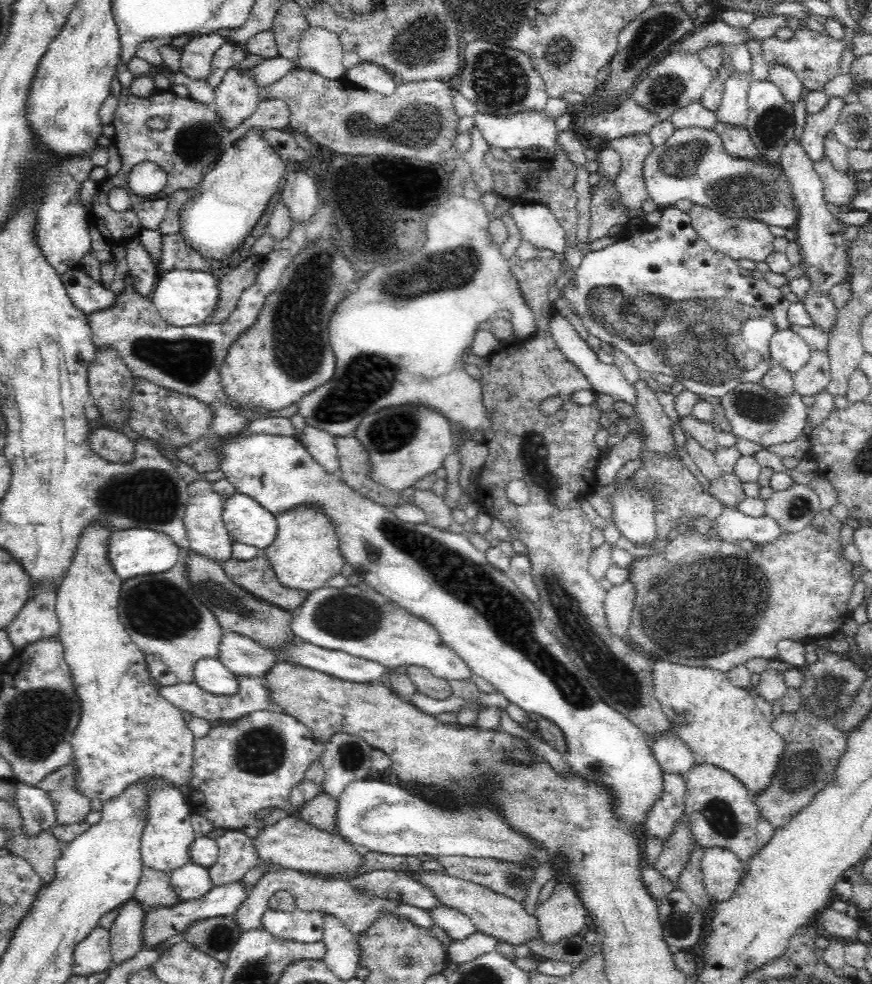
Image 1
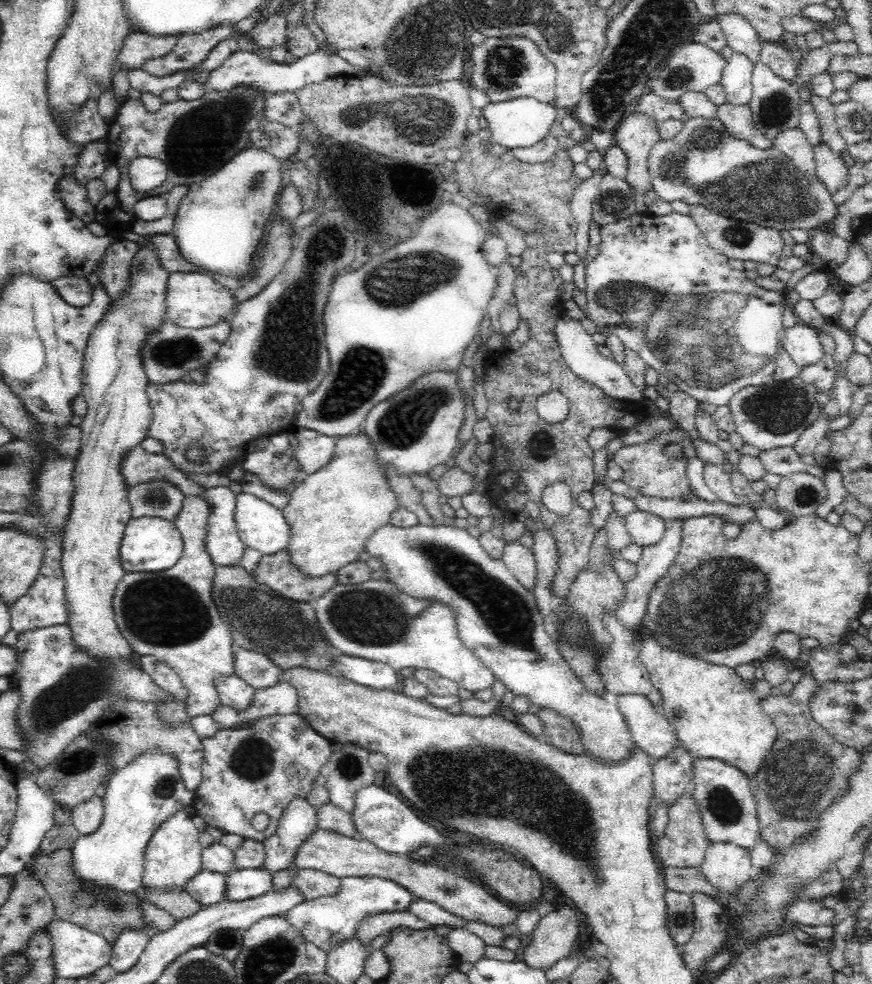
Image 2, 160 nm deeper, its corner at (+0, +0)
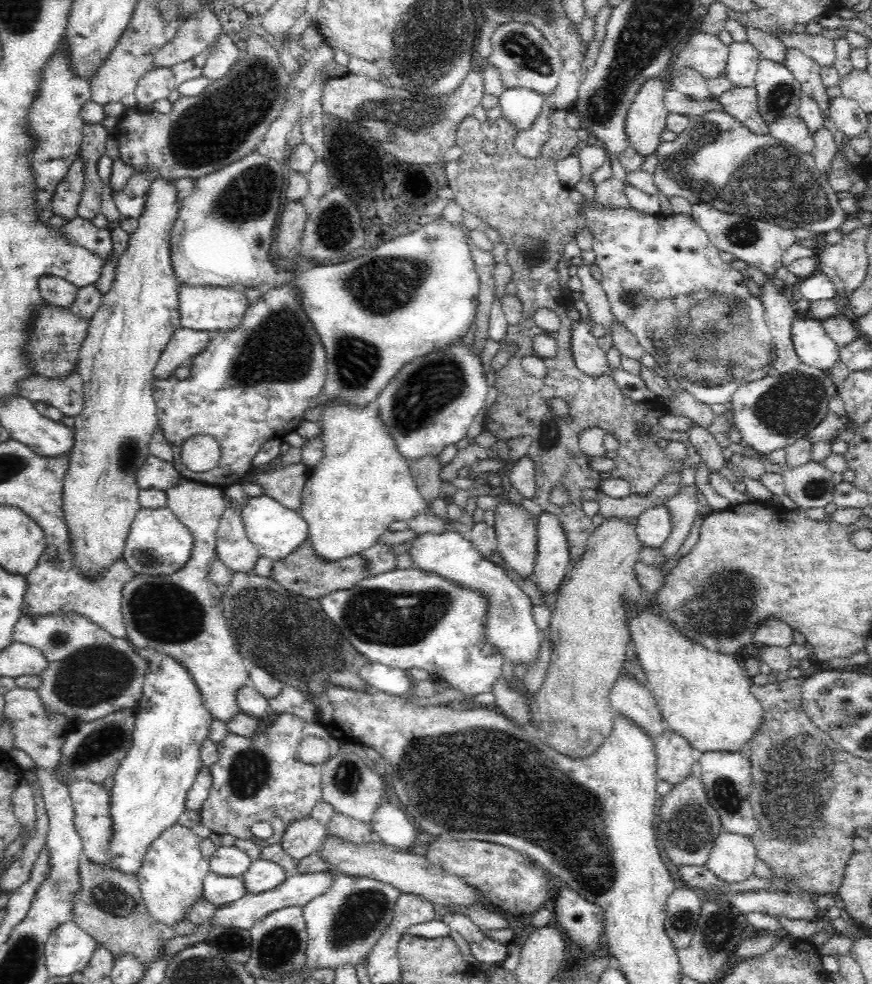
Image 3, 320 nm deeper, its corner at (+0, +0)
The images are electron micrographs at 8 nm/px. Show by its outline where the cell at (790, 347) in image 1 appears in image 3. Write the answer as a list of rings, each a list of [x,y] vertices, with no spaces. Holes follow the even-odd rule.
[[[798,317],[791,324],[794,350],[802,364],[828,371],[839,358],[839,348],[824,332],[819,319]]]

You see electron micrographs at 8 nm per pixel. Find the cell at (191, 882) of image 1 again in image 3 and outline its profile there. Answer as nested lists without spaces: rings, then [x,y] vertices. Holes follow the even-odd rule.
[[[210,871],[203,879],[203,899],[217,908],[240,900],[245,894],[241,877],[220,876]]]

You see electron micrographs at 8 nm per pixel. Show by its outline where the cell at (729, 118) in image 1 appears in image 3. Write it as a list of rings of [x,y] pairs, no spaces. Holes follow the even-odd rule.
[[[732,42],[728,45],[726,79],[733,88],[752,88],[761,60],[758,51],[749,42]]]

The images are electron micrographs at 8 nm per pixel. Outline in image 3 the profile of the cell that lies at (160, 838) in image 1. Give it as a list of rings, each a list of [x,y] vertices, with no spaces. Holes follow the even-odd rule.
[[[176,823],[149,844],[137,880],[150,915],[166,926],[182,922],[190,903],[203,898],[203,879],[211,871],[201,851],[201,838],[193,828]]]

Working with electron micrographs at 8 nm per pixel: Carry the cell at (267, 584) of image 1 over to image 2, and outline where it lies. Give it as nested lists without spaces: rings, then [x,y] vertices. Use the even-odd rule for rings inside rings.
[[[280,550],[276,554],[261,556],[259,563],[249,572],[252,580],[258,584],[267,586],[272,592],[288,600],[296,602],[311,603],[319,596],[322,596],[329,588],[336,586],[335,574],[320,576],[320,578],[308,579],[298,574],[289,566],[288,553]]]

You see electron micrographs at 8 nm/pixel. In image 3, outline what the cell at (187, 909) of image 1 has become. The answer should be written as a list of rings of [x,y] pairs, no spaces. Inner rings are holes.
[[[264,859],[251,861],[240,876],[246,893],[261,894],[273,890],[286,880],[287,874],[277,864]]]

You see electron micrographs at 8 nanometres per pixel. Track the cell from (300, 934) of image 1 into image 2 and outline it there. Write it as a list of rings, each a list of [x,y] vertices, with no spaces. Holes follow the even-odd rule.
[[[350,876],[341,880],[341,890],[336,897],[304,901],[278,916],[284,916],[286,923],[291,924],[306,940],[328,952],[336,942],[354,937],[356,924],[366,916],[380,912],[402,912],[415,903],[415,900],[410,890],[384,877]]]

